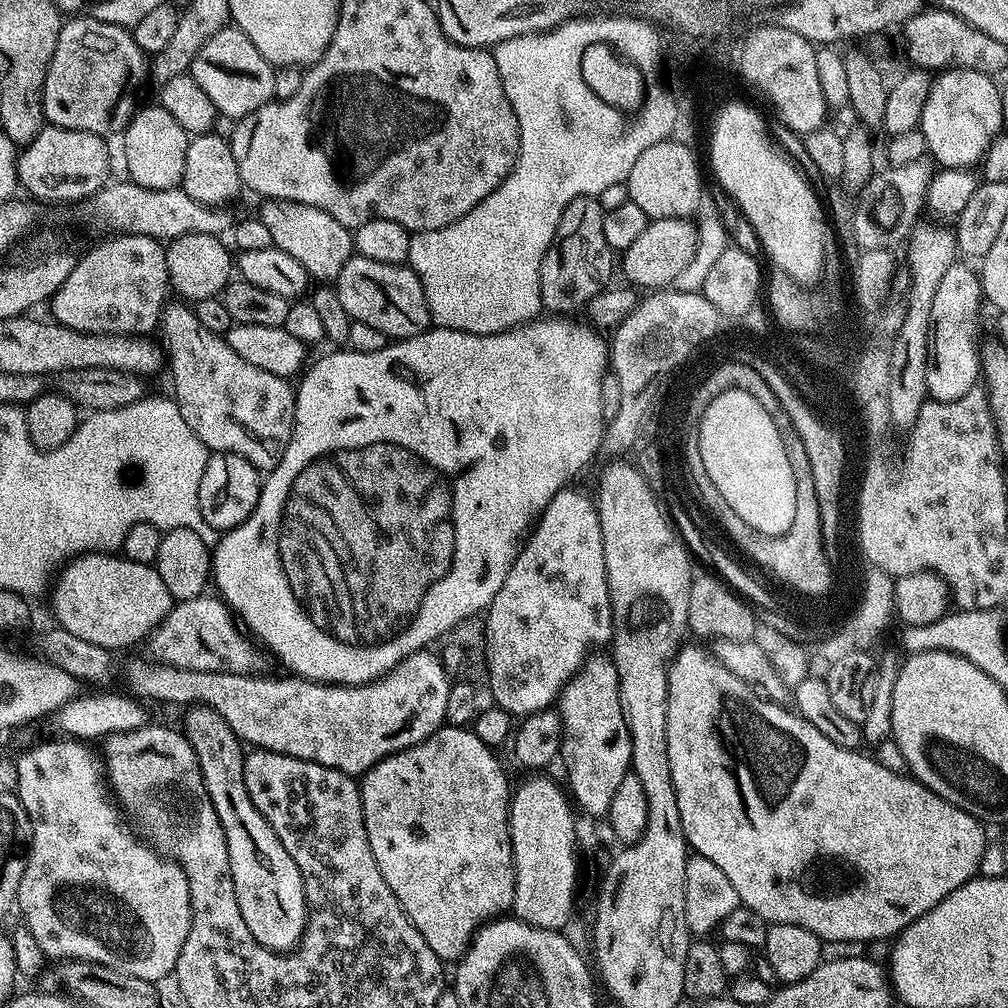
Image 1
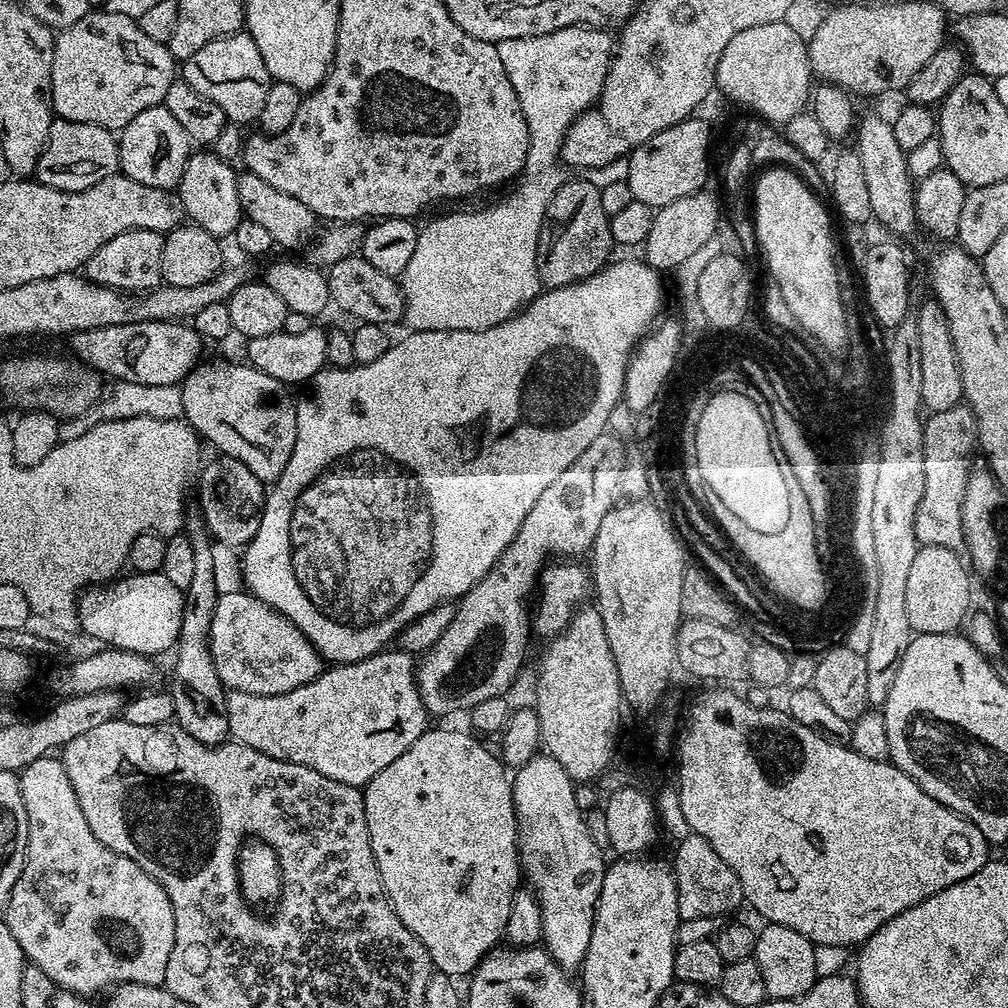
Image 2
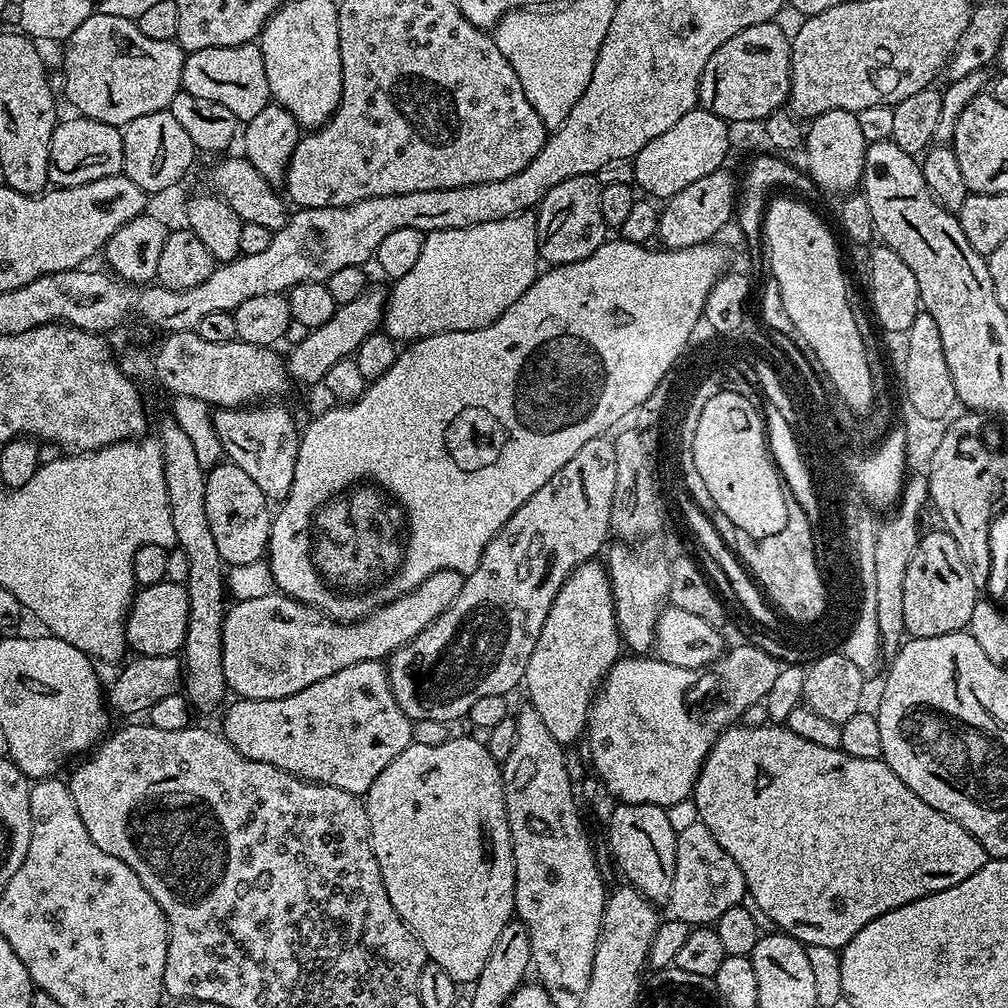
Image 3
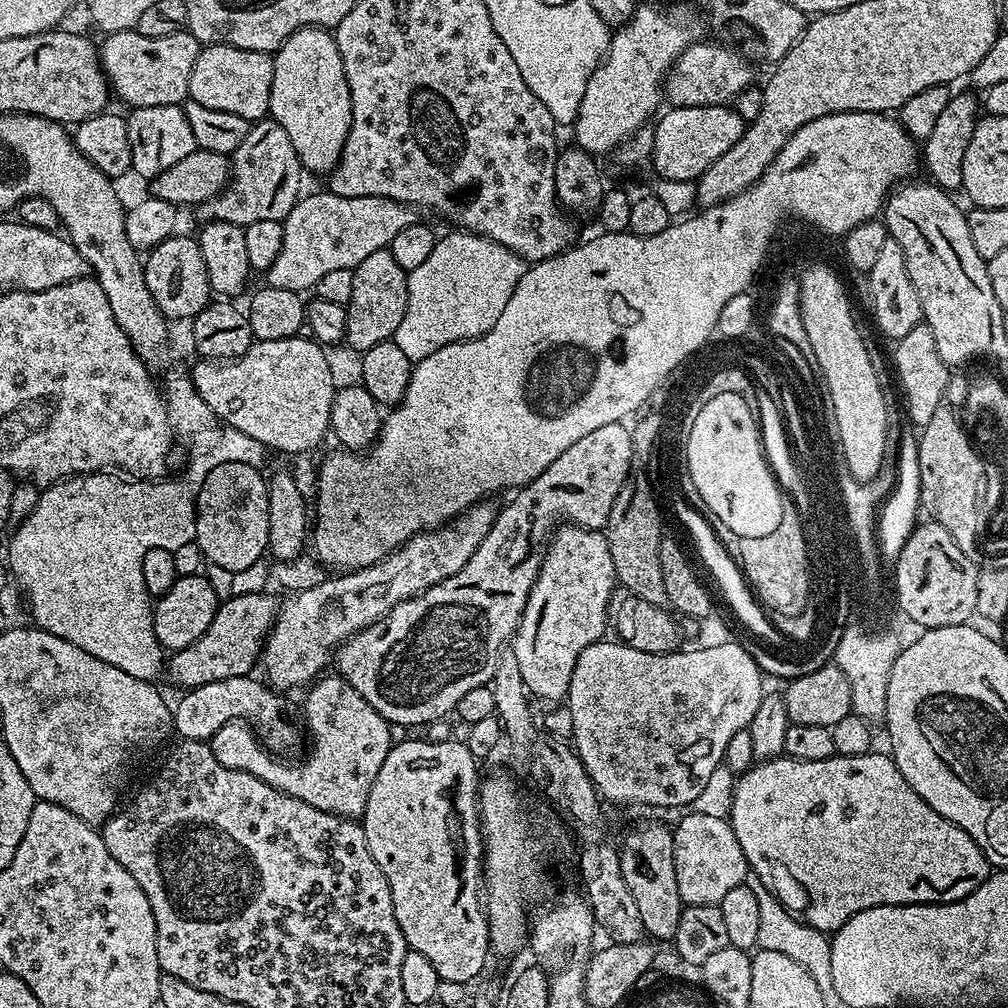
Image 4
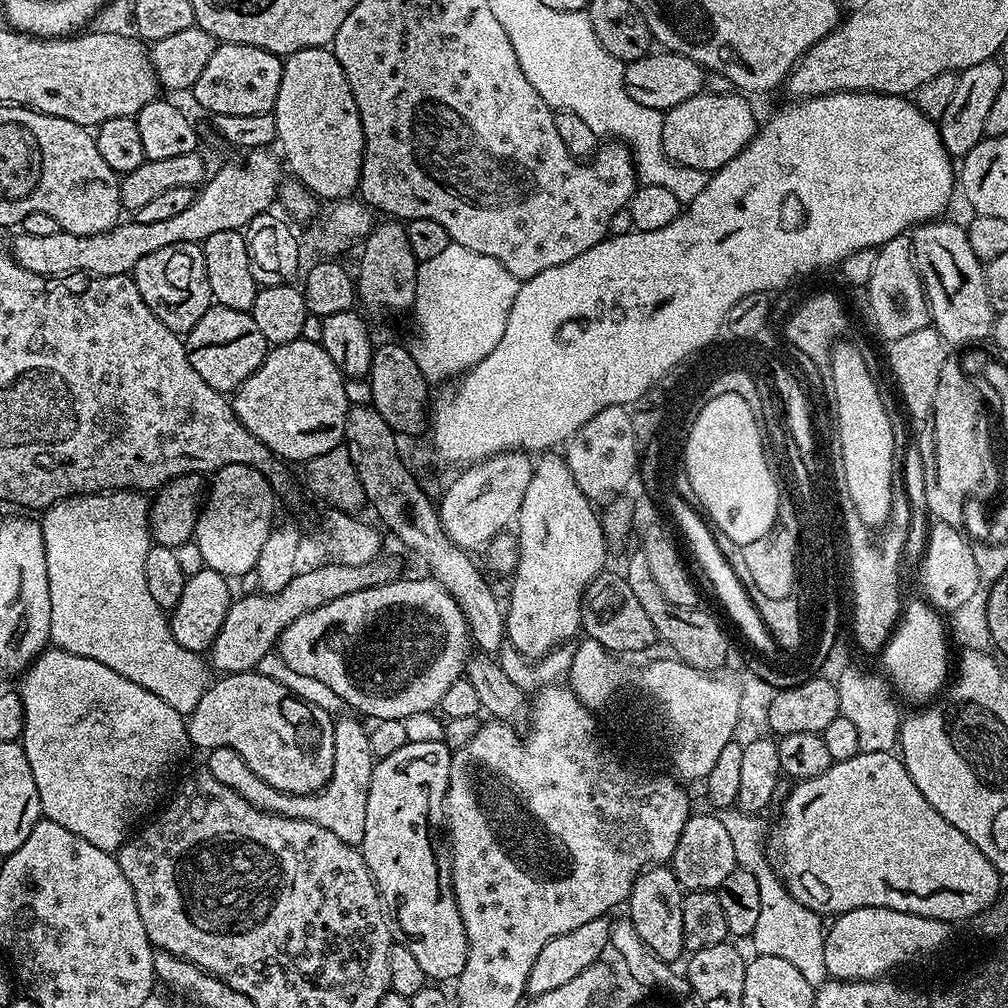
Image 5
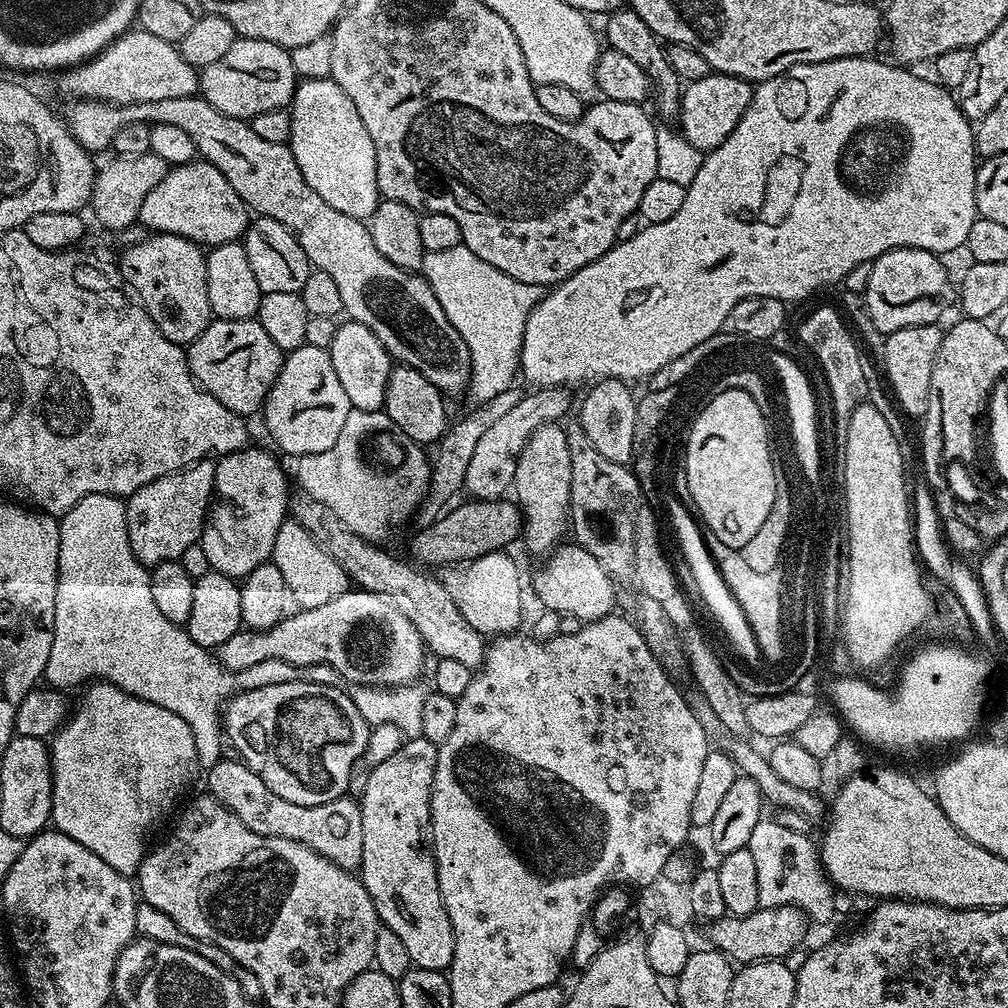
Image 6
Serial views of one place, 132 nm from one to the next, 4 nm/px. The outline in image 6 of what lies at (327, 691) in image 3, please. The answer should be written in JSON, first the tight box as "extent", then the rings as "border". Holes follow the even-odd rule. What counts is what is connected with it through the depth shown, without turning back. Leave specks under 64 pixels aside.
{"extent":[207,758,362,873],"border":[[[220,758],[208,772],[207,791],[220,804],[224,804],[235,816],[242,818],[250,830],[263,836],[281,836],[297,840],[306,845],[310,850],[322,854],[339,868],[355,873],[362,862],[362,814],[359,803],[351,800],[351,795],[339,796],[318,806],[298,806],[294,802],[286,802],[286,798],[278,798],[262,778],[254,774],[248,765],[239,759],[224,760]]]}

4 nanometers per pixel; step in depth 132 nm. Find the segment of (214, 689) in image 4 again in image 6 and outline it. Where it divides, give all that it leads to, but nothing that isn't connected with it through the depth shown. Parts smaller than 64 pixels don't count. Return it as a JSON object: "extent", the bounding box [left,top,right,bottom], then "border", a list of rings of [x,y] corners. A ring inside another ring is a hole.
{"extent":[222,678,373,806],"border":[[[297,678],[236,693],[223,709],[222,732],[227,743],[229,740],[236,747],[235,755],[254,770],[254,774],[262,778],[278,798],[286,798],[286,802],[294,802],[298,806],[318,806],[337,800],[349,791],[352,771],[360,755],[367,750],[373,729],[366,718],[358,714],[358,706],[354,706],[345,689],[343,692],[340,686],[311,684],[306,679]]]}

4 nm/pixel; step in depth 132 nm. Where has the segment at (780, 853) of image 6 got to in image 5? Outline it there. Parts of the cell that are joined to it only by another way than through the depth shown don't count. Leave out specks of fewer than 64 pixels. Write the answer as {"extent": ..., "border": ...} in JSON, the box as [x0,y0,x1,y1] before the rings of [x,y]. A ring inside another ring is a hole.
{"extent":[719,810,829,990],"border":[[[739,810],[721,811],[719,818],[726,826],[726,830],[730,830],[730,842],[734,845],[734,858],[737,865],[750,870],[750,874],[754,874],[754,878],[758,878],[758,898],[762,902],[762,906],[758,909],[758,926],[754,926],[750,943],[756,947],[755,951],[759,955],[782,958],[784,961],[790,962],[790,966],[796,967],[802,973],[802,978],[806,978],[806,982],[810,982],[813,990],[819,988],[825,980],[829,979],[826,970],[826,946],[824,945],[826,924],[825,921],[820,921],[823,920],[821,913],[810,910],[802,902],[798,902],[793,898],[786,887],[785,881],[773,869],[773,873],[768,869],[768,864],[764,861],[764,852],[760,849],[760,839],[764,836],[764,824],[760,821],[760,818]]]}

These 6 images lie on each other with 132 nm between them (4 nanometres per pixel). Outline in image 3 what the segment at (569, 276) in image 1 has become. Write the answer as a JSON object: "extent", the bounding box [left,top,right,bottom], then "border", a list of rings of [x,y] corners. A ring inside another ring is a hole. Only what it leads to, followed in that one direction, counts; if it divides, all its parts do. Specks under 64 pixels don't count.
{"extent":[535,175,610,265],"border":[[[595,175],[566,178],[554,190],[544,195],[544,201],[535,209],[536,251],[545,265],[582,262],[602,246],[610,229],[603,221],[599,206],[601,181]]]}

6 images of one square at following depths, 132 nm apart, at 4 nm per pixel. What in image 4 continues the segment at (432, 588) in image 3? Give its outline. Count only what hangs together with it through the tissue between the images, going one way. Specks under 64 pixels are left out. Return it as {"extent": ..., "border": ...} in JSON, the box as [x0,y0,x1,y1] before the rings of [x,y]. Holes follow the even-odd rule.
{"extent":[262,502,497,690],"border":[[[492,502],[472,505],[465,512],[461,512],[447,526],[412,536],[401,548],[391,552],[387,558],[379,560],[374,566],[348,570],[343,574],[338,574],[342,576],[330,577],[329,575],[320,584],[289,595],[289,600],[285,604],[283,601],[279,605],[276,621],[272,623],[272,629],[268,632],[268,638],[264,642],[262,653],[263,679],[276,690],[296,688],[299,684],[306,683],[307,680],[309,682],[315,681],[325,671],[323,668],[327,664],[329,667],[333,663],[334,653],[348,637],[353,636],[360,629],[368,627],[369,624],[373,624],[376,620],[383,620],[384,615],[398,601],[409,600],[411,596],[416,596],[420,592],[426,591],[430,586],[458,574],[458,570],[462,570],[462,566],[466,566],[466,562],[470,562],[474,550],[478,550],[478,546],[482,546],[482,538],[486,538],[486,534],[490,534],[492,523],[496,520],[497,505],[488,503]]]}

